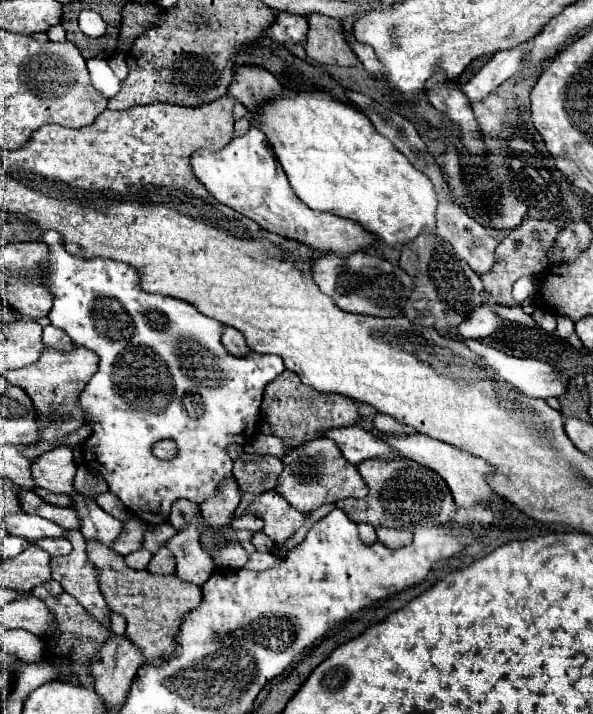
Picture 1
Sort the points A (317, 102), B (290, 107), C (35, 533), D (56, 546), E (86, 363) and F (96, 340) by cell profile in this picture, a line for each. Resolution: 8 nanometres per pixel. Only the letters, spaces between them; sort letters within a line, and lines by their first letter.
A B
C
D
E
F

